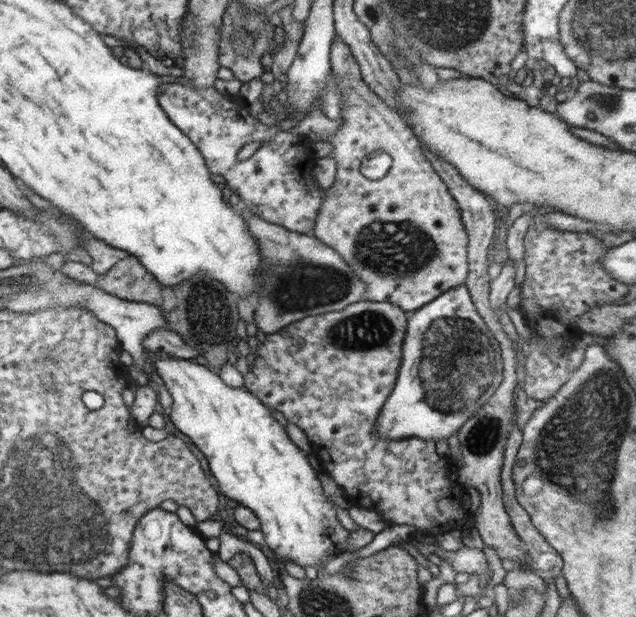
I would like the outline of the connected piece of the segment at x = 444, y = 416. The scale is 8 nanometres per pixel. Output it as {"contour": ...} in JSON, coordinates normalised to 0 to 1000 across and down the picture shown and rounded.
{"contour":[[[731,459],[715,464],[701,473],[689,478],[679,489],[673,489],[659,499],[646,506],[640,517],[640,536],[632,559],[632,580],[631,595],[624,603],[624,614],[621,627],[616,630],[616,637],[607,647],[594,679],[591,679],[591,692],[588,692],[588,703],[591,710],[607,715],[635,713],[638,710],[651,708],[660,710],[670,715],[692,715],[704,713],[719,697],[723,697],[731,686],[736,686],[739,677],[763,655],[767,653],[769,647],[778,637],[780,629],[791,614],[791,596],[788,585],[788,561],[785,559],[783,549],[770,538],[767,527],[759,520],[755,507],[750,504],[750,496],[741,483],[739,472]]]}

